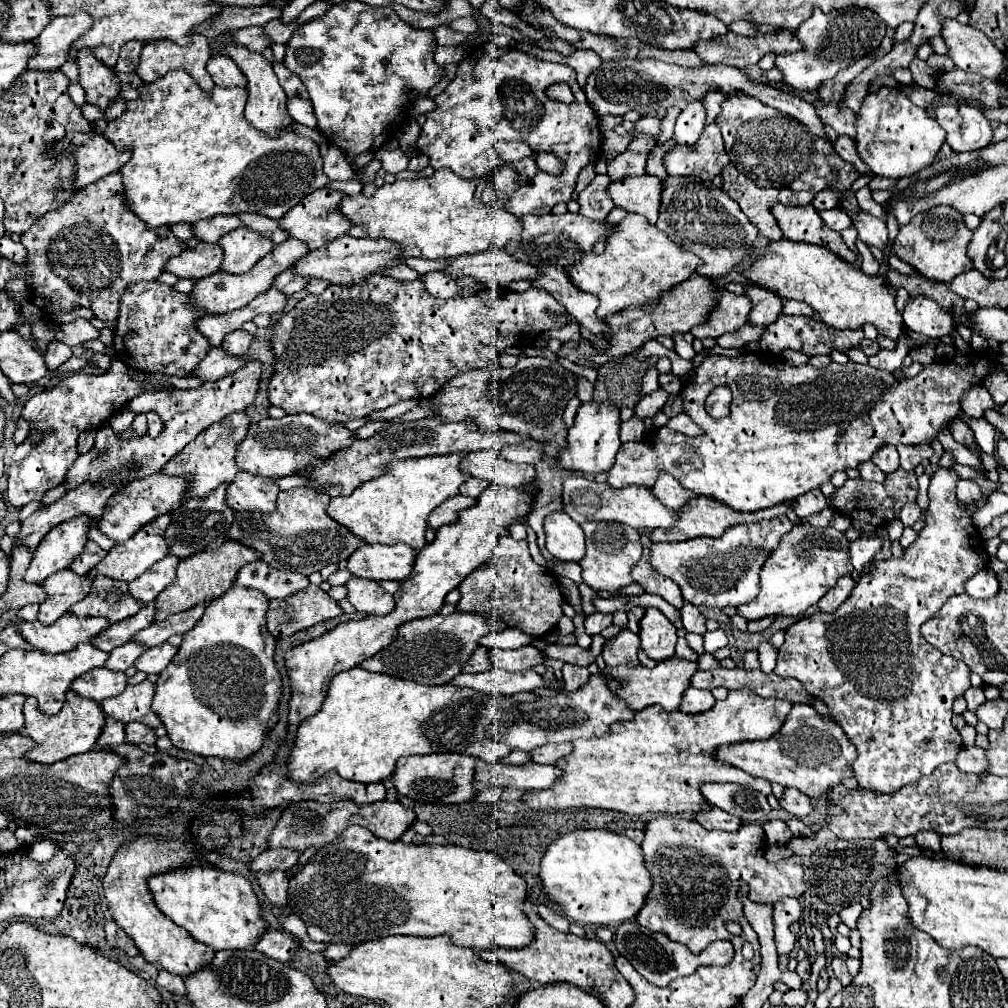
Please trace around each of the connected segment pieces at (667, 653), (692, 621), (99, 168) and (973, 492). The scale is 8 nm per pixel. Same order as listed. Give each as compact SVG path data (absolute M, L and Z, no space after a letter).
M646 609L644 619L640 621L640 639L642 649L654 661L664 661L674 657L676 647L676 627L670 619L658 609Z
M684 601L684 605L682 605L682 609L680 609L680 615L682 615L682 623L684 623L684 629L686 631L690 631L690 633L700 633L700 635L704 635L706 633L706 627L704 627L704 617L702 617L702 613L698 611L698 607L694 607L692 603L686 603Z
M68 133L66 139L56 143L52 157L60 155L76 157L76 185L86 187L128 163L130 151L118 151L100 133Z
M960 479L956 485L956 497L962 503L978 503L982 501L982 493L976 481L972 479Z

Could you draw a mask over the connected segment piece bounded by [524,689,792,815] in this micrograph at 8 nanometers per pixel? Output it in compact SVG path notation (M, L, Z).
M750 689L730 691L724 701L716 701L710 711L702 715L686 715L682 711L666 711L664 707L650 705L636 713L632 721L618 721L612 725L612 733L606 737L594 737L586 741L572 741L574 751L568 757L562 757L556 765L564 769L564 775L558 783L548 791L532 791L524 795L524 801L534 809L566 809L566 807L600 807L600 809L614 809L628 815L642 815L642 813L668 813L668 815L696 815L700 811L708 811L710 805L702 795L702 783L738 783L746 787L754 787L762 795L772 795L770 781L756 779L742 769L736 769L730 763L722 763L714 759L714 751L722 745L730 743L744 743L744 741L758 741L770 739L774 731L782 727L782 721L790 713L790 703L780 699L762 699Z

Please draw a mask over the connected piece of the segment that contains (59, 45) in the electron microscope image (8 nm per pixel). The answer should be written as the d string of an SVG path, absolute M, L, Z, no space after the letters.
M78 11L78 15L54 17L50 25L38 35L38 39L34 39L38 55L30 59L28 67L36 71L58 69L66 61L74 39L86 33L88 27L90 27L90 15L86 15L86 11Z

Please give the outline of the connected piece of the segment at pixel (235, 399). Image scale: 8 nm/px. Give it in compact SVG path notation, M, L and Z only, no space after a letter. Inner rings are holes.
M250 361L246 367L238 369L236 373L232 373L224 379L206 381L200 389L188 389L188 391L176 389L172 393L168 393L168 391L154 391L152 393L150 391L150 393L142 393L142 395L134 397L130 401L130 405L134 405L134 411L136 413L150 413L150 411L158 413L164 421L164 431L156 439L152 439L148 435L122 439L122 437L116 437L110 427L98 429L94 449L86 455L80 455L74 461L74 465L70 467L70 471L66 475L66 481L64 481L66 487L74 489L74 487L82 485L84 481L98 483L98 481L110 479L118 467L122 467L124 463L128 463L132 459L140 463L140 471L130 475L128 481L148 477L148 475L160 471L170 461L172 455L182 451L182 447L186 447L198 433L202 433L206 427L210 427L210 423L216 423L218 419L224 419L226 415L230 415L234 411L244 411L248 405L254 403L256 393L258 393L258 383L260 383L260 369L262 369L260 361ZM96 451L104 451L106 457L96 459L94 457Z

